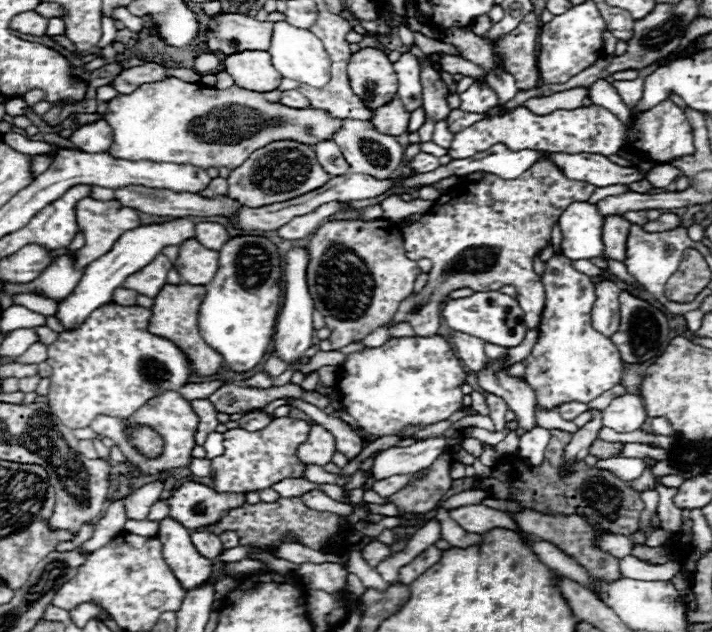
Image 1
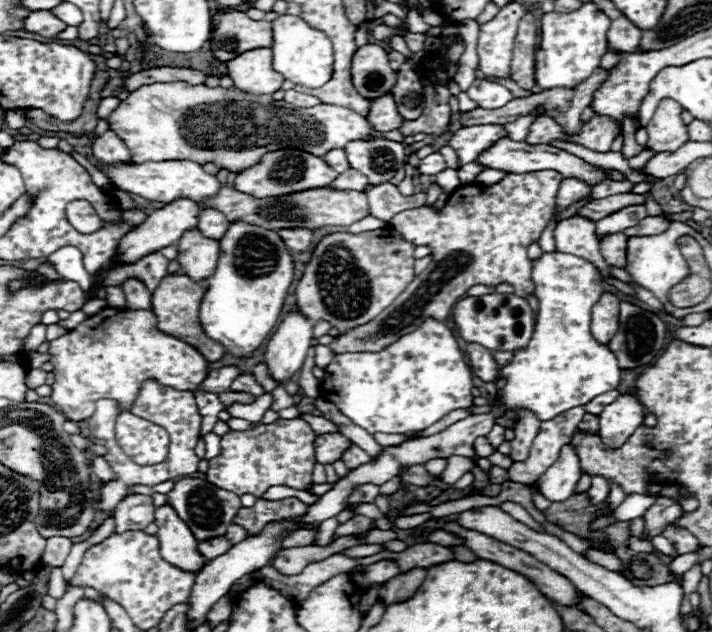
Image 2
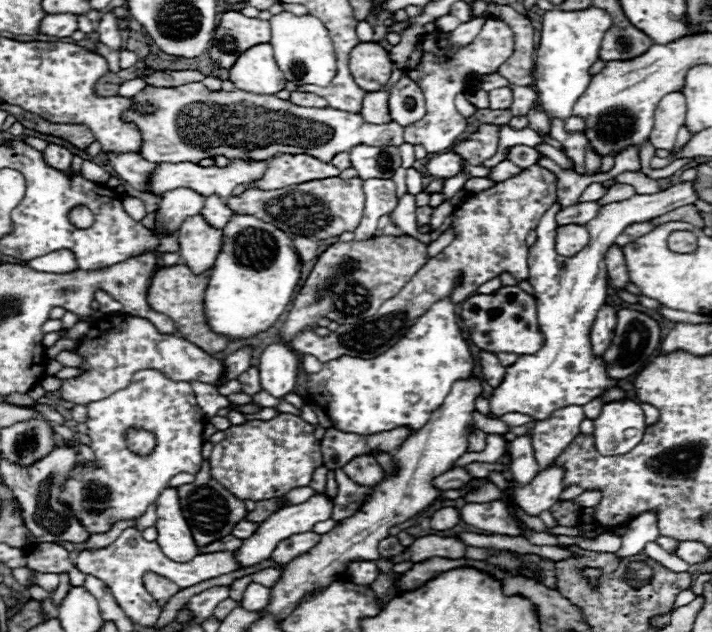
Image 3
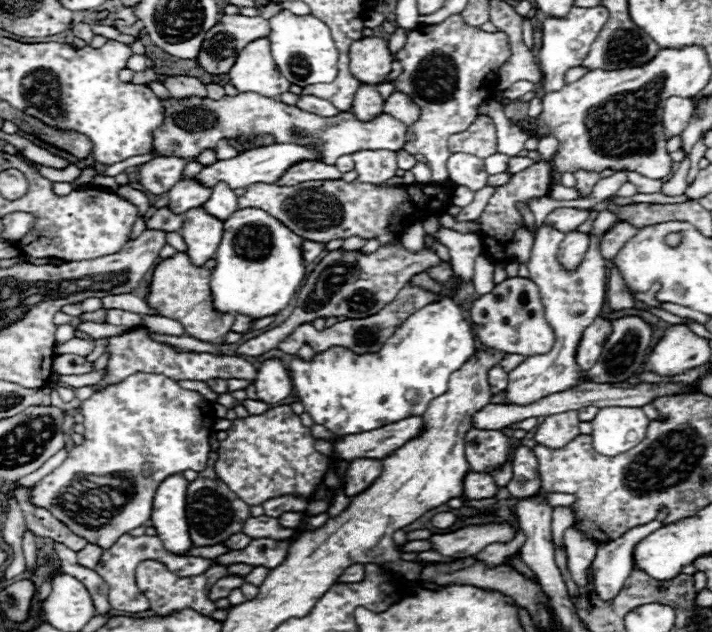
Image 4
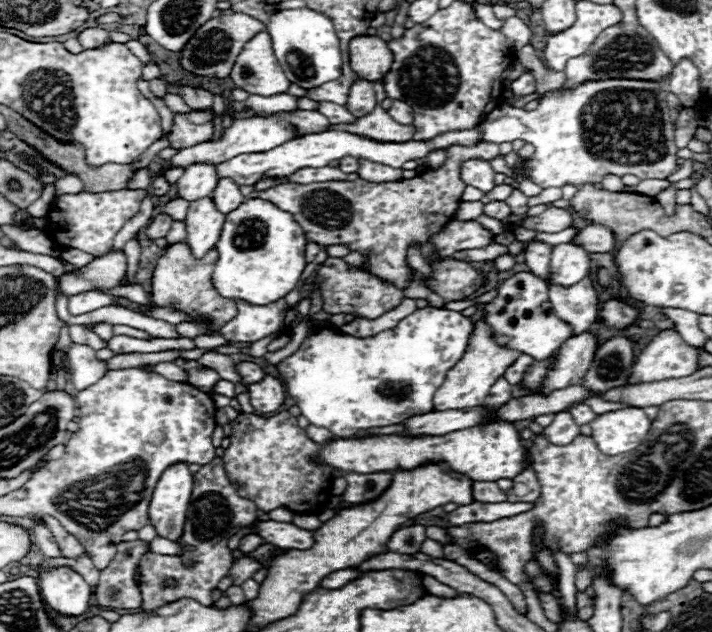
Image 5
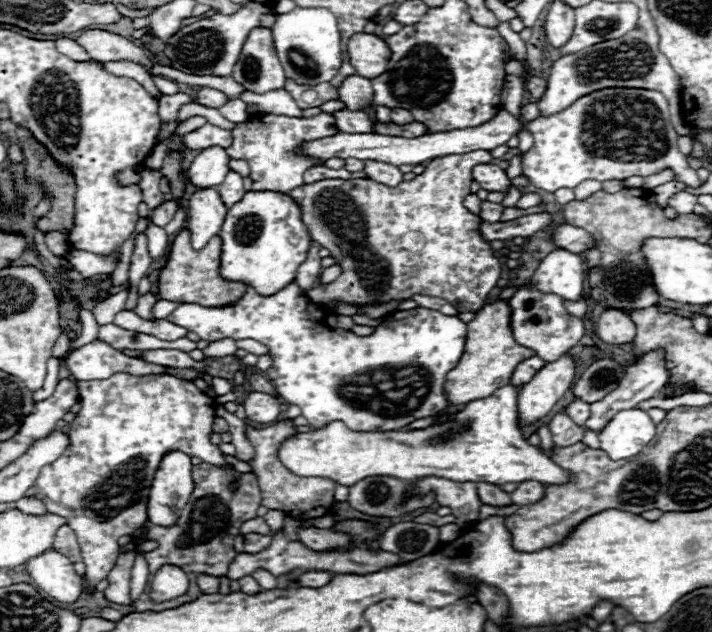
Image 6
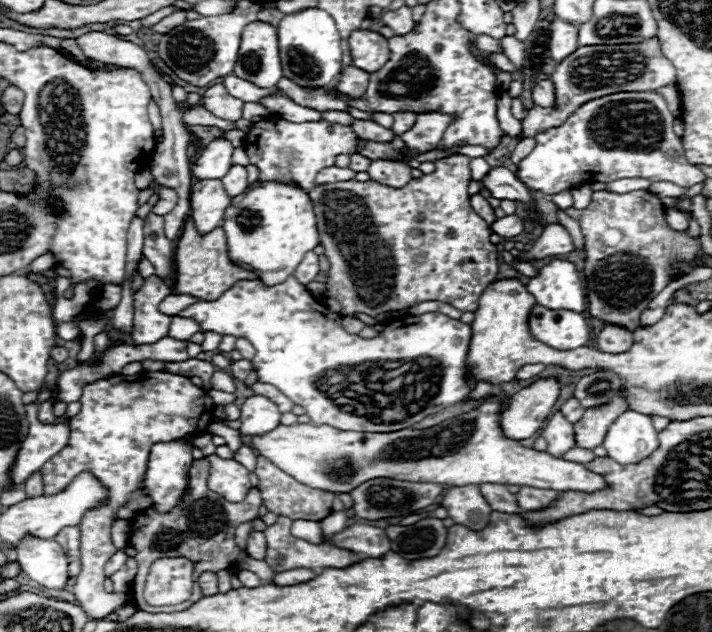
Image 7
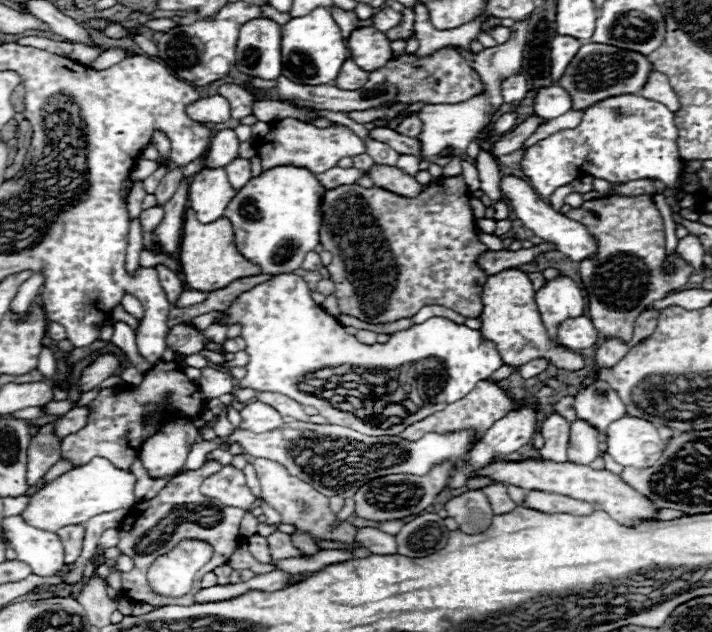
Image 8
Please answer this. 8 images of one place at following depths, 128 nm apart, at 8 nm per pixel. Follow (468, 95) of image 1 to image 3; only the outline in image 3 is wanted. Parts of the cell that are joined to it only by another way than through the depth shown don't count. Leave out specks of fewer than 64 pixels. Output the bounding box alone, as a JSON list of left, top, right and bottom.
[488,86,512,110]

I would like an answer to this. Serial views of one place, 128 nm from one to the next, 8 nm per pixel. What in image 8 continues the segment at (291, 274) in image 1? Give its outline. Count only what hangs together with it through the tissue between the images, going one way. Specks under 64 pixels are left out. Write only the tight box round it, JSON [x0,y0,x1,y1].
[242,402,284,434]

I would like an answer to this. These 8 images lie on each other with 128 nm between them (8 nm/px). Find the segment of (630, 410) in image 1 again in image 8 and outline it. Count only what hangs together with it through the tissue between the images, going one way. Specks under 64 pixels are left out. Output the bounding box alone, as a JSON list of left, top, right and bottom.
[608,416,666,468]

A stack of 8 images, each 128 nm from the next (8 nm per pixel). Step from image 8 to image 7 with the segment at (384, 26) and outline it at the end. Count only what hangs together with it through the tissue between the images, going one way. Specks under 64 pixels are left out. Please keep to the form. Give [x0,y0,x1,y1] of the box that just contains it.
[382,6,414,36]

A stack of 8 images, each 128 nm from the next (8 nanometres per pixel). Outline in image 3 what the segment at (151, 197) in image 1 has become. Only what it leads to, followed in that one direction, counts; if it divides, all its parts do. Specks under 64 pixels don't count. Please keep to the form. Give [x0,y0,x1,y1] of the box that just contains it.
[226,178,366,240]

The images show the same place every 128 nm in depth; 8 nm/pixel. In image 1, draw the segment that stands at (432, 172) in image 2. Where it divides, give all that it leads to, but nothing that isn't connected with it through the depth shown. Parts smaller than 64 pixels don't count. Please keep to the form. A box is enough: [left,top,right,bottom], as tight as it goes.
[410,152,440,174]

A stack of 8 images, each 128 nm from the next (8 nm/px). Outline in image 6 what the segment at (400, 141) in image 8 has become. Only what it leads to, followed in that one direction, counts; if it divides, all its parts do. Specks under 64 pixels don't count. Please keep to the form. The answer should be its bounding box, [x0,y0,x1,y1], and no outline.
[334,110,374,134]

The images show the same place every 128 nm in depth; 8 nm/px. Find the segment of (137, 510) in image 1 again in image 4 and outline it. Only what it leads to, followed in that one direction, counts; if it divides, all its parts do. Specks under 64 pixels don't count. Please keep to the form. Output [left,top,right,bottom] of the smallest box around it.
[78,544,102,570]

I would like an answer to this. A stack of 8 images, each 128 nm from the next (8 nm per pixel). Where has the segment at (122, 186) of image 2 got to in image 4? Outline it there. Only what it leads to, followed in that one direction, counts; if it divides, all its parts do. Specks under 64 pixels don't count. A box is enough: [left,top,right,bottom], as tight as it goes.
[194,144,322,190]

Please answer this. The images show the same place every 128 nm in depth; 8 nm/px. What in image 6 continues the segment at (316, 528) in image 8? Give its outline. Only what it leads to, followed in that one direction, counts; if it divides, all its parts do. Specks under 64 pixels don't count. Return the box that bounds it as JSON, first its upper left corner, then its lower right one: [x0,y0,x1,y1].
[246,420,334,520]

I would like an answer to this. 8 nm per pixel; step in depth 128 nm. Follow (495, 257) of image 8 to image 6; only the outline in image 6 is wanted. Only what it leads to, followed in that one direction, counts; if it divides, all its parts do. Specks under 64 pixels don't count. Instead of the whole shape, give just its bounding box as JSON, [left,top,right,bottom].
[552,224,594,254]

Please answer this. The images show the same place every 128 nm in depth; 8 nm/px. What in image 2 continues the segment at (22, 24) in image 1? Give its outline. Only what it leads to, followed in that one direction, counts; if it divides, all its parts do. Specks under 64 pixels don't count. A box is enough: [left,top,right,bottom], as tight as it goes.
[24,10,66,38]

